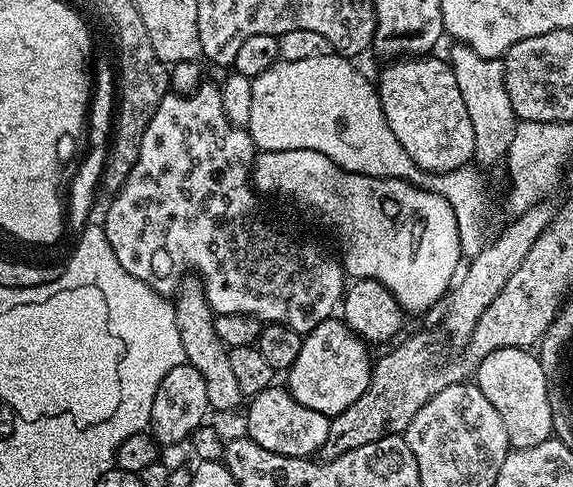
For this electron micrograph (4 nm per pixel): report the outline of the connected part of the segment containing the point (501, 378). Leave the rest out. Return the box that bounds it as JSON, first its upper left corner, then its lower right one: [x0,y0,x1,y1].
[476,347,554,449]

